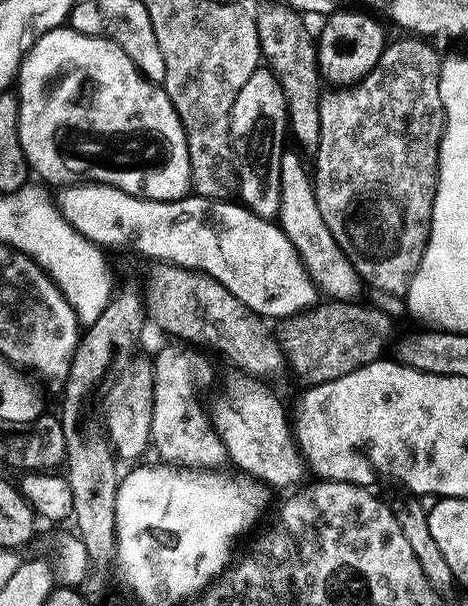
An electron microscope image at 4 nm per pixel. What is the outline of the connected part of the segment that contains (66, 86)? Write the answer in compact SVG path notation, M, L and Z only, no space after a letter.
M69 27L49 29L34 38L29 49L26 50L16 78L16 96L20 107L20 143L26 156L27 166L34 169L43 177L43 182L51 181L57 187L71 187L74 185L110 185L133 197L143 197L151 201L178 201L191 192L190 160L188 159L188 143L186 132L168 99L165 88L161 84L149 81L142 76L142 72L128 59L123 49L110 41L107 37L93 37L78 33Z

